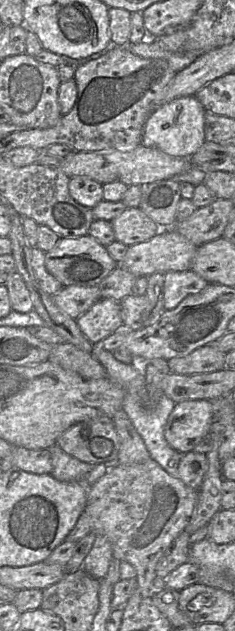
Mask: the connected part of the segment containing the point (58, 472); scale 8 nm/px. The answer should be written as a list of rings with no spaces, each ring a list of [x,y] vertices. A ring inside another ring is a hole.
[[[57,443],[49,448],[52,458],[51,475],[58,481],[84,481],[88,487],[99,480],[109,469],[105,464],[89,464],[65,453]]]

